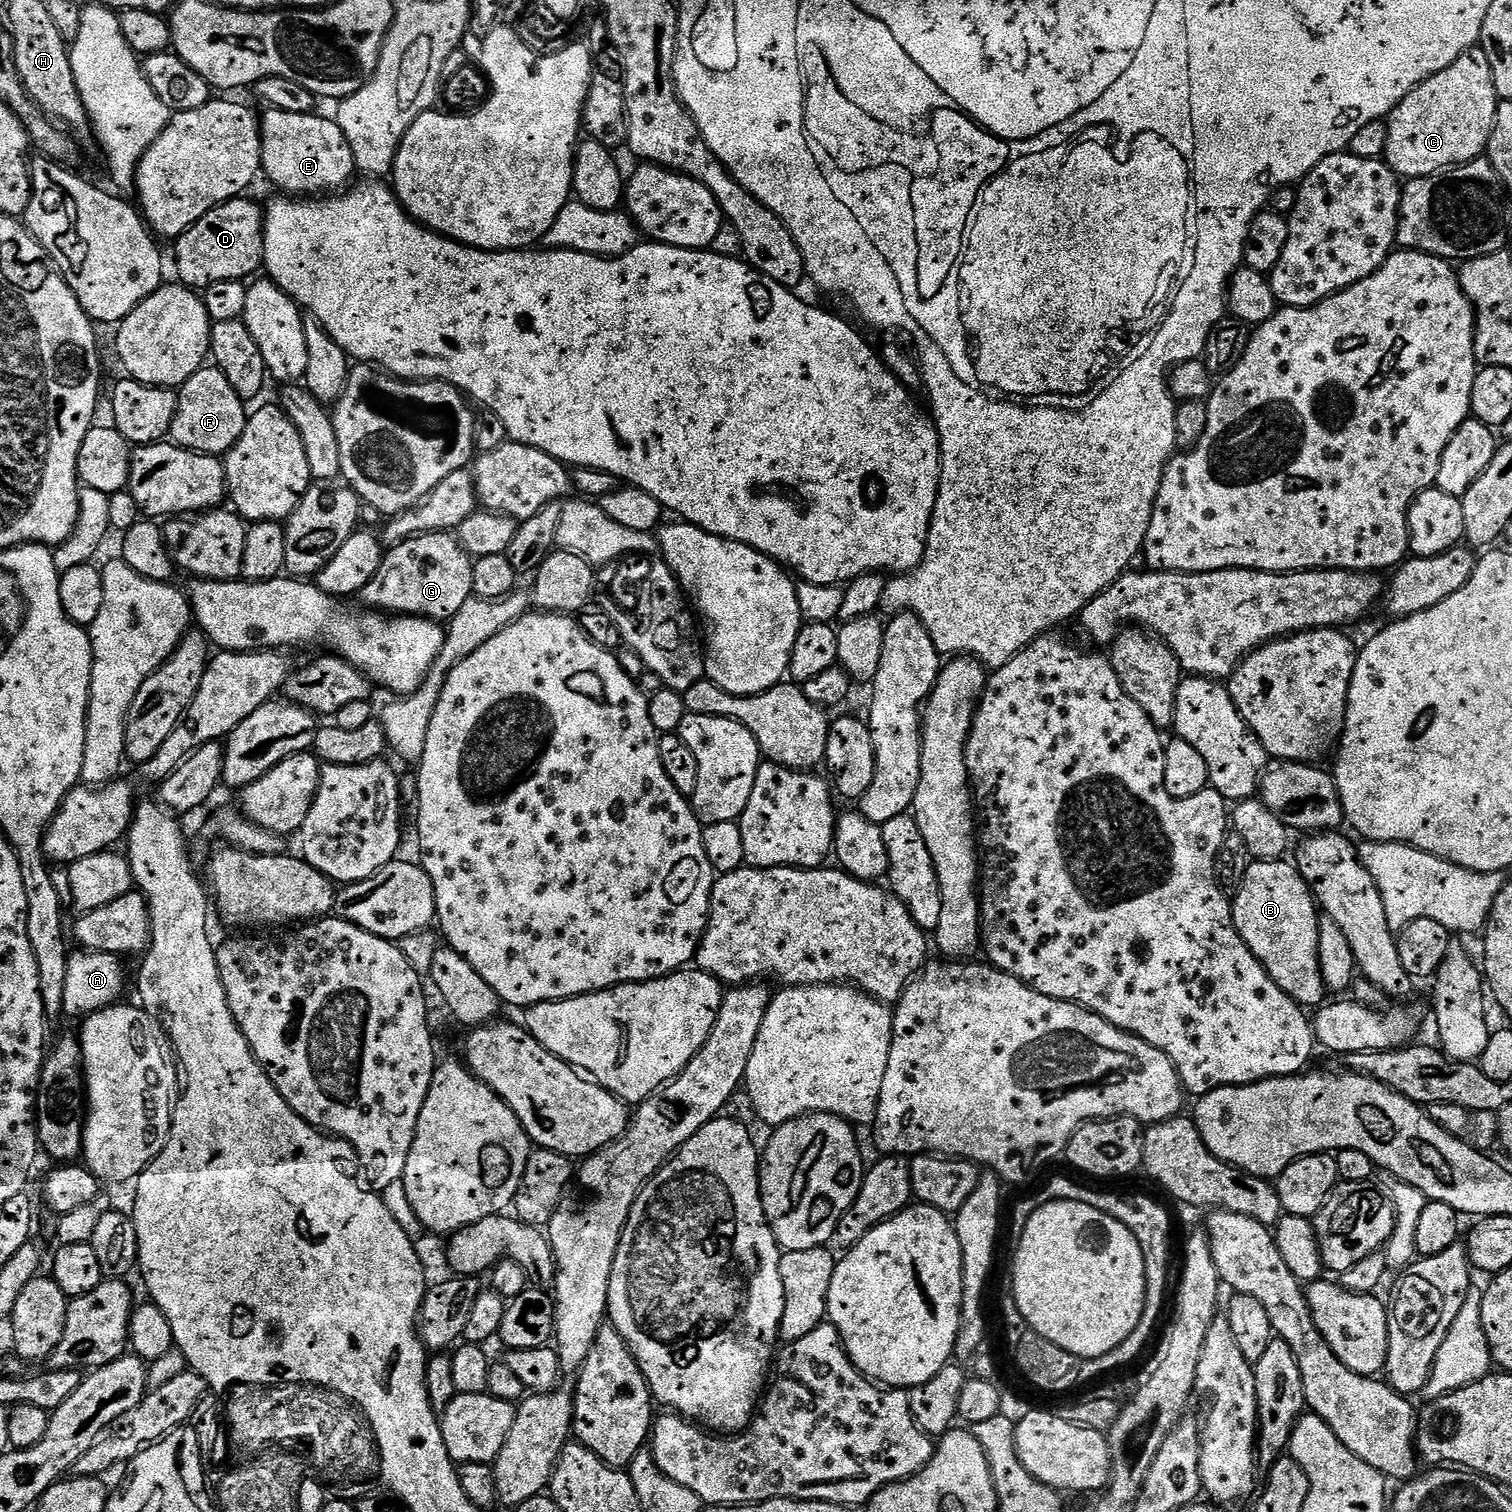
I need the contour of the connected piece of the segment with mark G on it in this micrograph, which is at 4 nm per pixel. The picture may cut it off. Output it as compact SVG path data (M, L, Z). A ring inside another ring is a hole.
M451 531L417 534L385 551L378 574L358 593L358 600L364 603L361 605L385 614L424 616L428 620L447 622L462 610L462 602L474 594L473 563L473 557Z

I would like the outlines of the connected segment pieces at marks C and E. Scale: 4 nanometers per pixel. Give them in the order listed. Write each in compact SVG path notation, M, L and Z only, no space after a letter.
M1479 46L1466 50L1466 54L1458 58L1458 62L1434 74L1427 84L1417 84L1415 90L1406 94L1406 98L1402 98L1402 102L1386 117L1388 141L1383 159L1395 170L1397 176L1411 178L1435 176L1441 170L1483 157L1488 147L1488 139L1492 137L1492 127L1496 125L1497 103L1490 58L1486 58L1483 48Z
M265 107L262 115L259 117L260 121L260 141L262 142L262 158L260 159L260 167L263 175L268 175L268 180L276 188L281 188L281 193L287 194L292 198L312 198L317 194L336 194L341 190L347 189L353 183L352 176L357 175L356 163L354 162L354 154L350 154L350 142L346 142L346 134L342 134L342 130L336 126L335 119L324 116L316 116L312 112L306 114L290 114L286 110L278 110L277 108Z

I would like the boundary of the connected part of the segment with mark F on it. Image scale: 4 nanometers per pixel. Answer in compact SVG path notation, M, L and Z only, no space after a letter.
M215 366L199 368L185 384L180 385L176 397L176 413L170 433L171 443L191 452L220 456L229 452L242 438L249 413L244 412L245 401L230 386L226 374Z

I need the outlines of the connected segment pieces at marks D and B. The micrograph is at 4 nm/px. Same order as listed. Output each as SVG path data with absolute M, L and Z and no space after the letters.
M237 198L219 204L210 214L198 218L190 230L186 230L181 236L175 237L176 244L176 272L179 283L185 288L203 290L209 288L214 282L226 282L227 280L247 281L255 277L261 271L264 263L264 213L263 207L259 208L249 198Z
M1287 859L1255 861L1230 903L1238 934L1277 986L1301 1006L1323 1005L1326 989L1318 966L1318 905L1295 863Z

